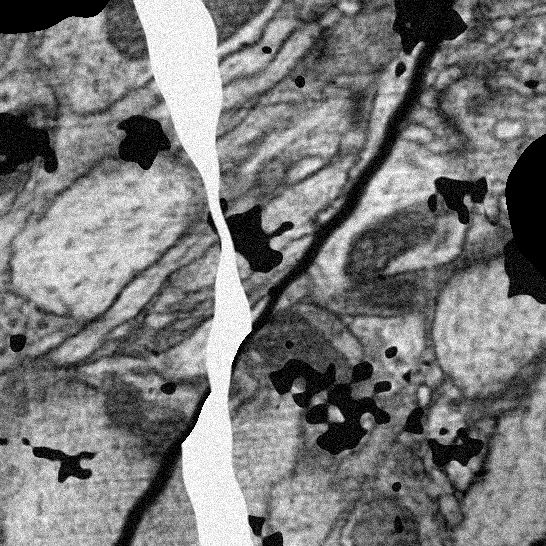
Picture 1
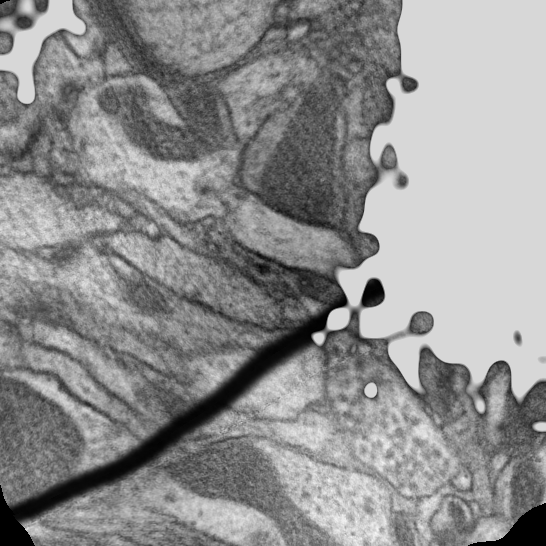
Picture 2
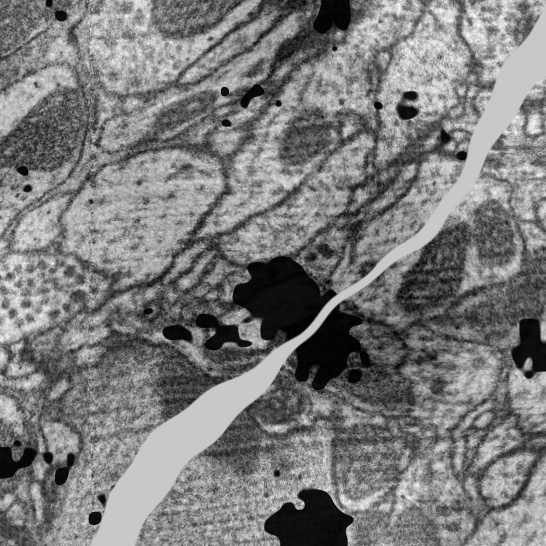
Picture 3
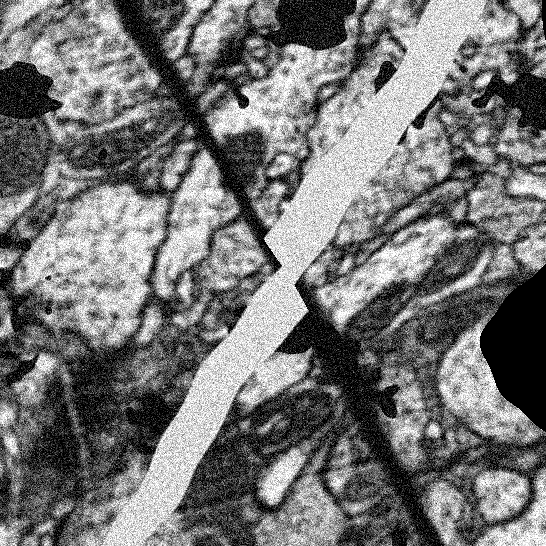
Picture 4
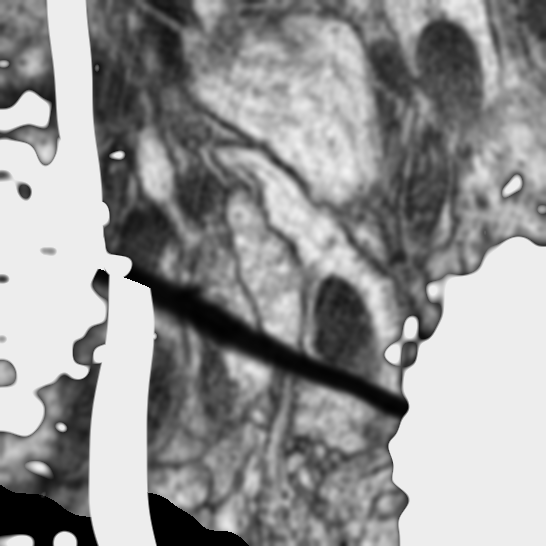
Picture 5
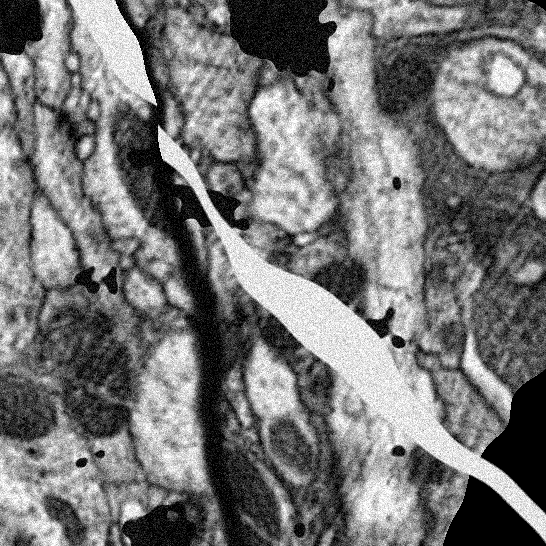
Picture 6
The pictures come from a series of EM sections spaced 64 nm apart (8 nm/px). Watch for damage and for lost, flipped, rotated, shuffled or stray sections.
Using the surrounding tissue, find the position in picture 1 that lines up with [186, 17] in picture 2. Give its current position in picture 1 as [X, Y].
[498, 317]

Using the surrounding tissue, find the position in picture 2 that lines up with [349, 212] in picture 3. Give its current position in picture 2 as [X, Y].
[169, 233]

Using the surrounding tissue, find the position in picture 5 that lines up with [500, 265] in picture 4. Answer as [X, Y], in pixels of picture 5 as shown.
[182, 448]

